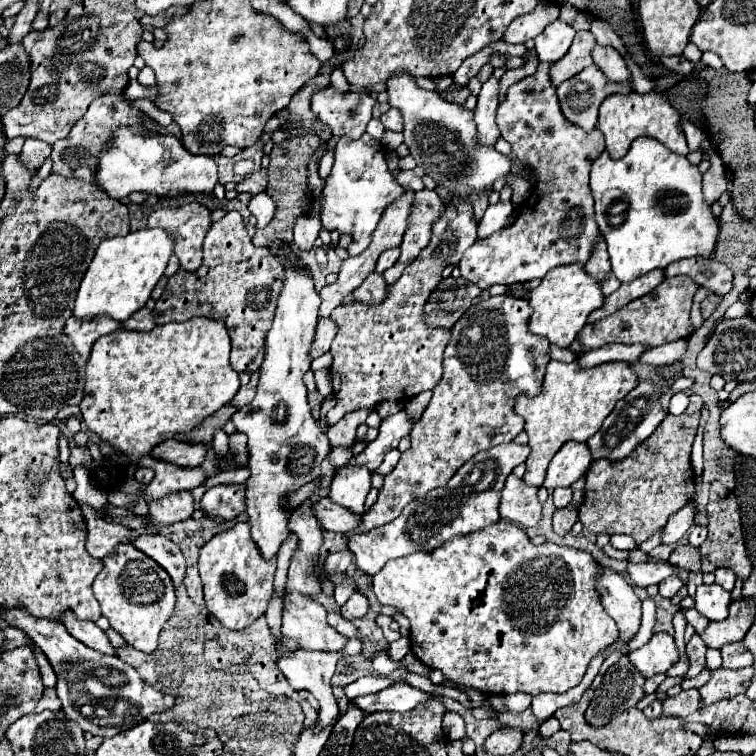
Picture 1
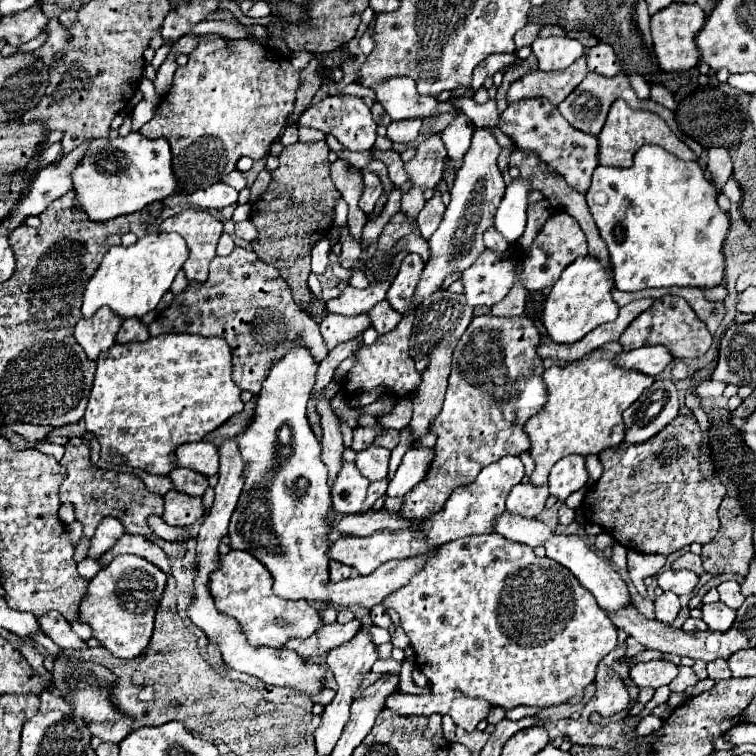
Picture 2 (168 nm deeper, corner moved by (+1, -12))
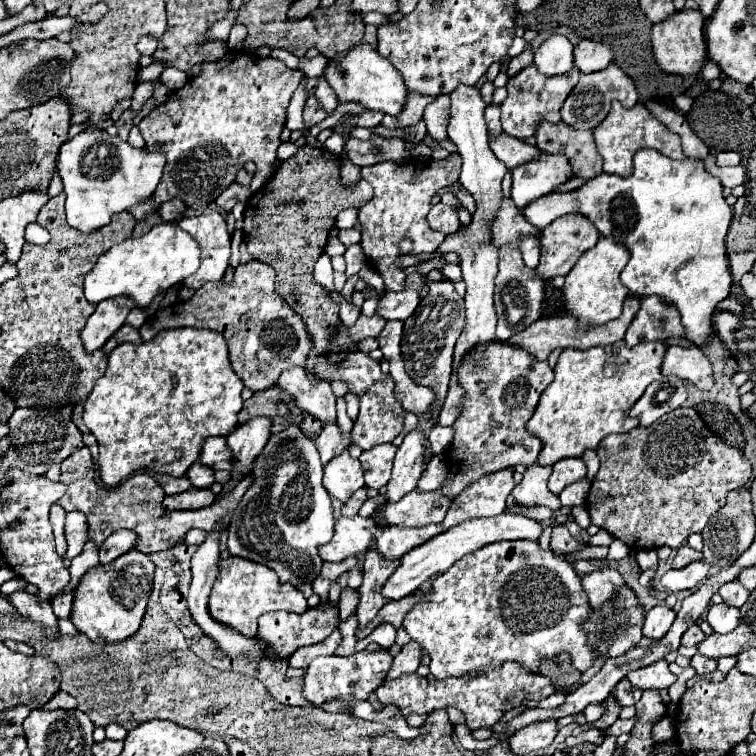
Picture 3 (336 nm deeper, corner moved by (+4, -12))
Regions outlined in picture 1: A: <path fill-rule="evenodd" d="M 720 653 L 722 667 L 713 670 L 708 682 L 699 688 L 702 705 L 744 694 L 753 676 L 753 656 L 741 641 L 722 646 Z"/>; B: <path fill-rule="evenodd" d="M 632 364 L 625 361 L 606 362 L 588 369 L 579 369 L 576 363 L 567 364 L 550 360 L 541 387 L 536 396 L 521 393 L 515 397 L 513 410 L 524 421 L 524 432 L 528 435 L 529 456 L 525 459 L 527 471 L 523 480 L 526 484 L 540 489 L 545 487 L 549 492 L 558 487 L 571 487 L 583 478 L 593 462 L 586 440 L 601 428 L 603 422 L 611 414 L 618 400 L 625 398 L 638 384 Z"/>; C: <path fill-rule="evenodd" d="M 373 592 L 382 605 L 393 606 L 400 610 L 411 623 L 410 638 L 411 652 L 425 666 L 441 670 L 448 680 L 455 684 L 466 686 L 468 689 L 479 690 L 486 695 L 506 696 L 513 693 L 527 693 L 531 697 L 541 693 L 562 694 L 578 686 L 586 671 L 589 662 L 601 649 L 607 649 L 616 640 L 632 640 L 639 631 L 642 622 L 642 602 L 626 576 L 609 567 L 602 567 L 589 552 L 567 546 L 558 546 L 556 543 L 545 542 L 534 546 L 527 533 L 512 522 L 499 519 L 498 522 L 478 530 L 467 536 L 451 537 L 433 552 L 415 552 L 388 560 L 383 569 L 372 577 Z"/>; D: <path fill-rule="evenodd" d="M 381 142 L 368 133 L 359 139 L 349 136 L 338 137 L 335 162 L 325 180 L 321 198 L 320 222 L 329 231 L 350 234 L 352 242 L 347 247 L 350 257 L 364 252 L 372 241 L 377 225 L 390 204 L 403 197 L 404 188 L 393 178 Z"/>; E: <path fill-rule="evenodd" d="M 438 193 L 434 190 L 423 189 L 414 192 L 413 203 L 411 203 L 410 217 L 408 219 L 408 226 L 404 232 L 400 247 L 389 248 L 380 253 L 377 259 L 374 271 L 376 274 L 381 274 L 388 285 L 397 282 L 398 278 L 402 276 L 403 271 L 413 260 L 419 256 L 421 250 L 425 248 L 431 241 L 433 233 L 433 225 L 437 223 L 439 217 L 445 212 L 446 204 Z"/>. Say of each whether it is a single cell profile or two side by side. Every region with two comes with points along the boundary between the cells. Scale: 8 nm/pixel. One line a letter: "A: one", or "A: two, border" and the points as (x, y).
A: two, border (751, 666), (748, 665), (737, 669), (722, 668)
B: two, border (585, 443), (578, 440), (567, 441), (552, 456), (546, 467), (543, 486)
C: two, border (601, 566), (596, 579), (597, 588), (601, 596), (602, 607), (617, 628), (618, 638)
D: one
E: two, border (400, 247), (396, 261), (382, 275)

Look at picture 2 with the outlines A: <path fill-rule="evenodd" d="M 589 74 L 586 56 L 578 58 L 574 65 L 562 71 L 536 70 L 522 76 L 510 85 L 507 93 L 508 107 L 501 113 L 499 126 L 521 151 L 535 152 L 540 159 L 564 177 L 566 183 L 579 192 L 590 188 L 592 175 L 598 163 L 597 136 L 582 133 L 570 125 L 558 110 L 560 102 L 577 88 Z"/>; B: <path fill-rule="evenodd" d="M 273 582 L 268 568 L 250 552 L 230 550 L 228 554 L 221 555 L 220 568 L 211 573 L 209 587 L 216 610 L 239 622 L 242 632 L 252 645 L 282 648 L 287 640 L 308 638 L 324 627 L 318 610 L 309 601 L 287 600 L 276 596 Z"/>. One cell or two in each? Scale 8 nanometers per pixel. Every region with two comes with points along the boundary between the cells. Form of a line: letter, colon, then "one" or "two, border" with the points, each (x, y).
A: two, border (509, 104), (530, 97), (545, 97), (556, 107)
B: one

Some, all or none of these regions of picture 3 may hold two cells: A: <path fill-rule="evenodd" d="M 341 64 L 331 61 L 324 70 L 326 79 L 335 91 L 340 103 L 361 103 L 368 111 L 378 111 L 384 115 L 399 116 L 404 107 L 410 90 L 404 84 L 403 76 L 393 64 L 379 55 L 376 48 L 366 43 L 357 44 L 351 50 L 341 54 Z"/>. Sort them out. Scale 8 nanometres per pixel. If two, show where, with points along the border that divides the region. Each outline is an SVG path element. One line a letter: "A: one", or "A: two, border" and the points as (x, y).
A: one

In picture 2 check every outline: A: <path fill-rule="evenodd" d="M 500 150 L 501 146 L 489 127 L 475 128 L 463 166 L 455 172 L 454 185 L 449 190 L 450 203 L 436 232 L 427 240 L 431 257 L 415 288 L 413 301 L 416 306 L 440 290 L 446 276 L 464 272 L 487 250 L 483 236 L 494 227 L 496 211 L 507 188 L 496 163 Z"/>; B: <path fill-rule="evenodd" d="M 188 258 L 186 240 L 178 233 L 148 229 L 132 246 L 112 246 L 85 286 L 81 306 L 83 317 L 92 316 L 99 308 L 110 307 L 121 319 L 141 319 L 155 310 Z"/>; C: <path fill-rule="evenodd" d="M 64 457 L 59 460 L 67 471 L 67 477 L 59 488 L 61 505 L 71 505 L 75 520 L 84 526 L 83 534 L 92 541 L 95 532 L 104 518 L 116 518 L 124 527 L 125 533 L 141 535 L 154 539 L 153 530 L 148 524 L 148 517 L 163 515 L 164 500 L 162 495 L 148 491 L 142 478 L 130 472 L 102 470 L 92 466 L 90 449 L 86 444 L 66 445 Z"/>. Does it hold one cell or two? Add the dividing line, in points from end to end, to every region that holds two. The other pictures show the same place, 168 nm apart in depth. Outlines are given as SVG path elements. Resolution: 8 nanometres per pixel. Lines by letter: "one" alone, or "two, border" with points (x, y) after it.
A: one
B: one
C: one

